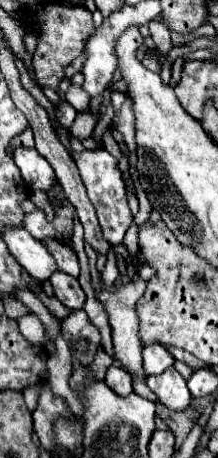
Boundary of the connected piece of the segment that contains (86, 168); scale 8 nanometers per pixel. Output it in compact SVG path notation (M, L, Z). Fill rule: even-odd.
M96 149L96 151L80 151L72 153L72 159L80 171L82 183L86 187L86 193L96 209L102 233L110 245L120 245L124 239L124 233L132 225L132 213L128 209L126 201L126 187L122 181L122 173L118 169L118 161L106 151L106 149Z

